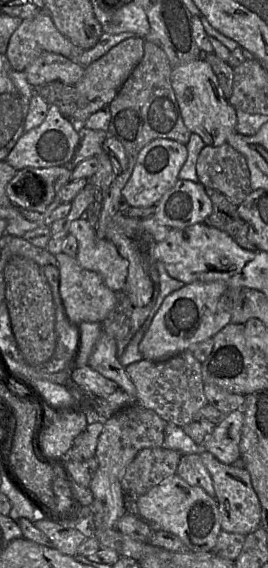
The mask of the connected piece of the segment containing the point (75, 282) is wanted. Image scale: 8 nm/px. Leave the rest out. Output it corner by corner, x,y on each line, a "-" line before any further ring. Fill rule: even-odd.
64,252
55,255
60,272
60,296
68,319
79,325
82,322
101,323
116,304
116,293
110,290
101,276
82,268
76,257

